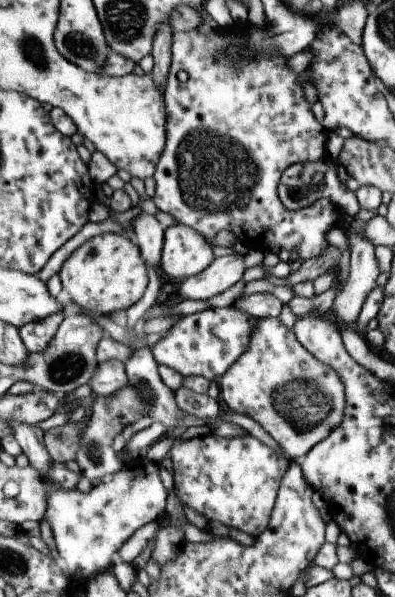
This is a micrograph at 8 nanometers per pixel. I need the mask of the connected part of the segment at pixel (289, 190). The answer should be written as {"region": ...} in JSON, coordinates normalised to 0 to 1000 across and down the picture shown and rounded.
{"region":[[[813,266],[803,271],[752,273],[727,280],[711,290],[704,305],[704,333],[722,350],[747,355],[815,332],[828,333],[891,365],[911,352],[899,330],[886,328],[881,318],[858,305],[848,288],[848,273],[828,266]]]}

